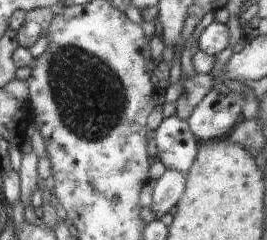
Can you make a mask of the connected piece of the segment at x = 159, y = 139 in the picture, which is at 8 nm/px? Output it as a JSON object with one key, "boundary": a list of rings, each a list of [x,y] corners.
{"boundary":[[[175,114],[163,118],[154,132],[152,147],[156,159],[167,169],[186,175],[197,157],[200,141],[192,134],[188,123]]]}

